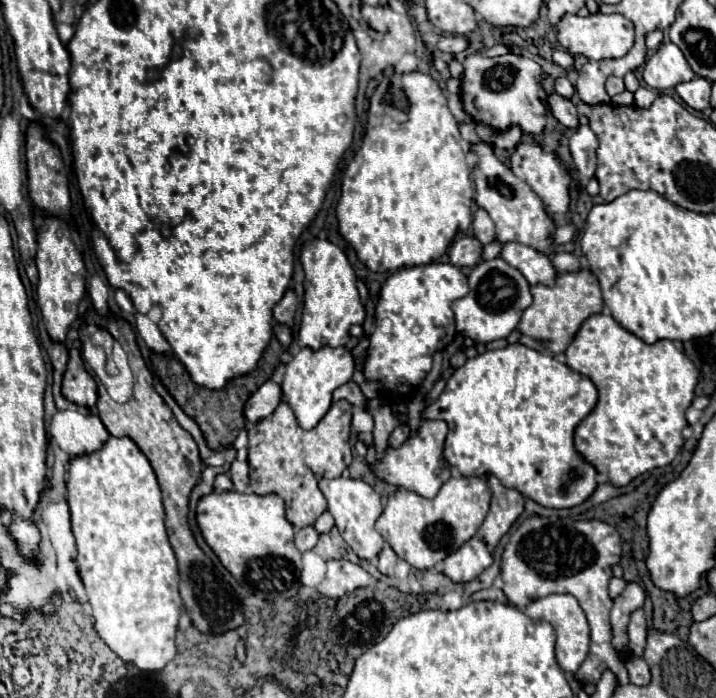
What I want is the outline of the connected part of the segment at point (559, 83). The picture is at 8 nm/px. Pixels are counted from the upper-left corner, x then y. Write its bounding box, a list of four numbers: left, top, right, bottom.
[555,78,575,98]

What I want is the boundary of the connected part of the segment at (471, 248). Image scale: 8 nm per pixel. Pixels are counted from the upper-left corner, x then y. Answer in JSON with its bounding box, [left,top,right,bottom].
[449,236,483,268]

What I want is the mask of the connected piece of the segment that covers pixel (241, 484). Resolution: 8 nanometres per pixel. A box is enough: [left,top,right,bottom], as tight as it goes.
[229,460,249,492]

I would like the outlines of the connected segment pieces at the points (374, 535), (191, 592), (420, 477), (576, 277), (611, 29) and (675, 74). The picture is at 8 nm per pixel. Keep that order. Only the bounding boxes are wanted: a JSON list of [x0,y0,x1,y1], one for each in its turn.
[[319,478,385,560],[89,312,245,634],[373,420,451,498],[517,270,603,354],[555,14,633,60],[643,42,695,90]]

